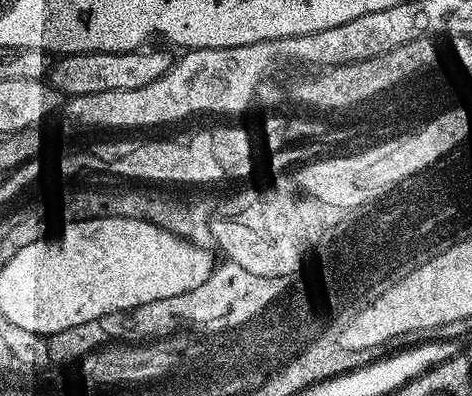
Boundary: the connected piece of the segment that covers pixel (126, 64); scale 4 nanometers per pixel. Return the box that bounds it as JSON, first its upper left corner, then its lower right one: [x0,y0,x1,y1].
[51,48,171,96]

